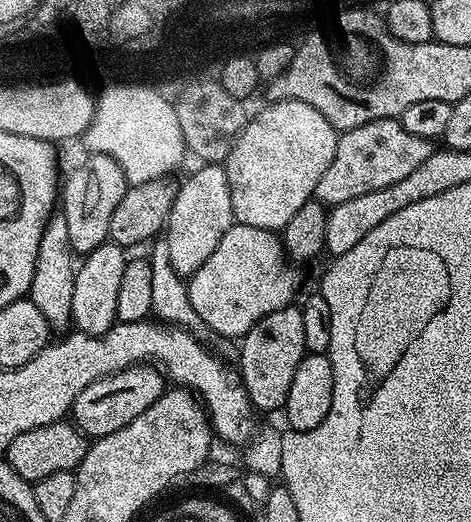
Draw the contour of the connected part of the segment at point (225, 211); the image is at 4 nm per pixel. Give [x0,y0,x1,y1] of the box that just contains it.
[165,163,236,279]

